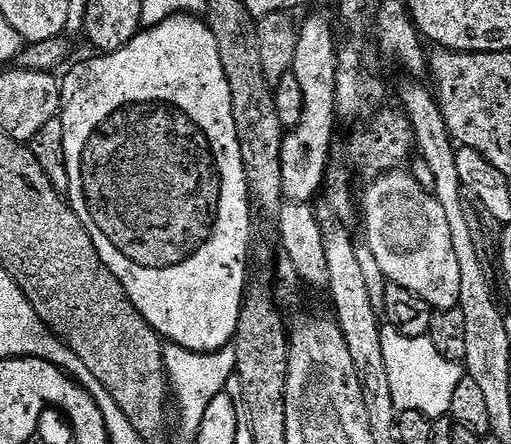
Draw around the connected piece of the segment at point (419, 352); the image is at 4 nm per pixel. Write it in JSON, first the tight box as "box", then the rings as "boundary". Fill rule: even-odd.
{"box":[380,326,466,418],"boundary":[[[384,326],[380,329],[380,337],[382,358],[386,358],[386,375],[390,377],[390,395],[394,398],[397,413],[418,410],[429,418],[447,417],[452,411],[454,389],[466,374],[465,369],[457,361],[444,357],[428,336],[407,336],[398,330]]]}

